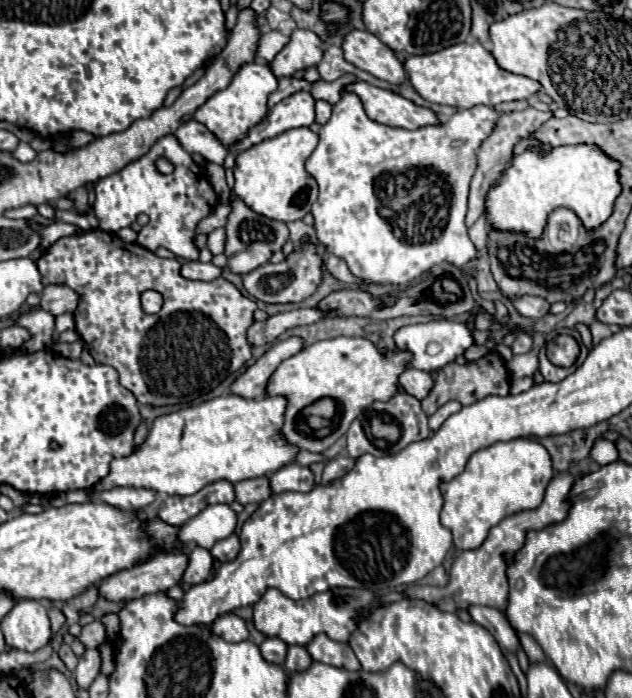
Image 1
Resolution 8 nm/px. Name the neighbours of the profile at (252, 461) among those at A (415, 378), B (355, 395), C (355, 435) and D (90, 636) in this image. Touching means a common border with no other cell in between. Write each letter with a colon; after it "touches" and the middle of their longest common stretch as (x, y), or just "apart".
A: apart
B: touches (283, 420)
C: apart
D: apart

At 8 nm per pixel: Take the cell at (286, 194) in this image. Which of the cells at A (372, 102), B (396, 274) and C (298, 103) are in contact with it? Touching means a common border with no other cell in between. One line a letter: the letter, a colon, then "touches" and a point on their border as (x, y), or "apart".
A: apart
B: touches (310, 173)
C: touches (272, 137)

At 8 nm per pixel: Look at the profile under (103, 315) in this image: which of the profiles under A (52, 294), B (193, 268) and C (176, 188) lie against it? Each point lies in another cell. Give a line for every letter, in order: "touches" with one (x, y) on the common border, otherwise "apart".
A: touches (70, 289)
B: touches (195, 279)
C: touches (145, 247)

